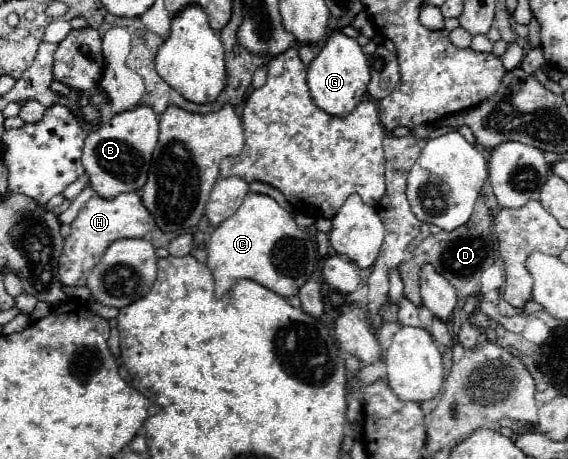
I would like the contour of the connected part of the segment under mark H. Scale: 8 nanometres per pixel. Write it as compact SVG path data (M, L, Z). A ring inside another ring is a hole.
M121 193L115 199L93 197L79 211L77 219L71 223L71 233L63 243L63 255L59 259L59 279L63 285L85 285L89 271L101 261L109 243L127 237L145 237L153 221L149 211L143 207L137 193Z

